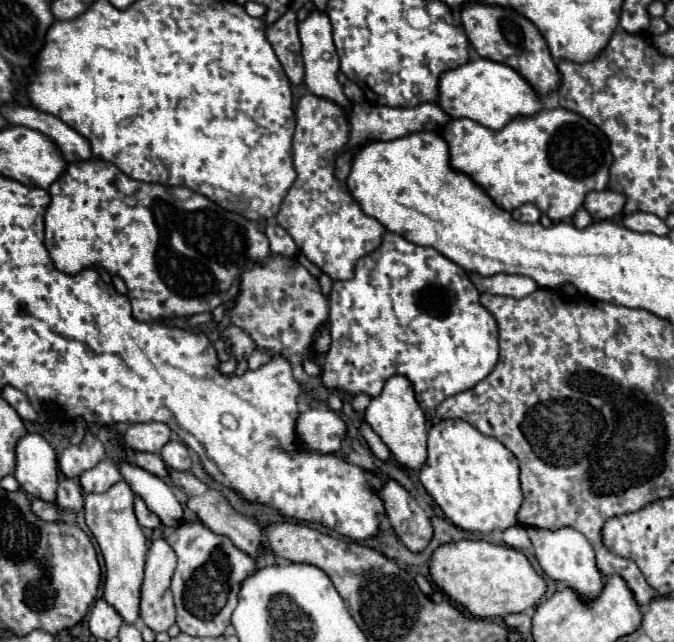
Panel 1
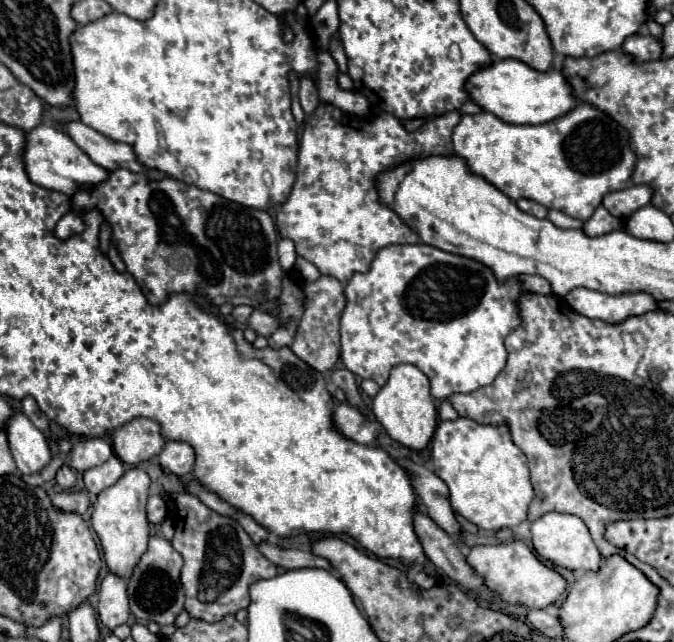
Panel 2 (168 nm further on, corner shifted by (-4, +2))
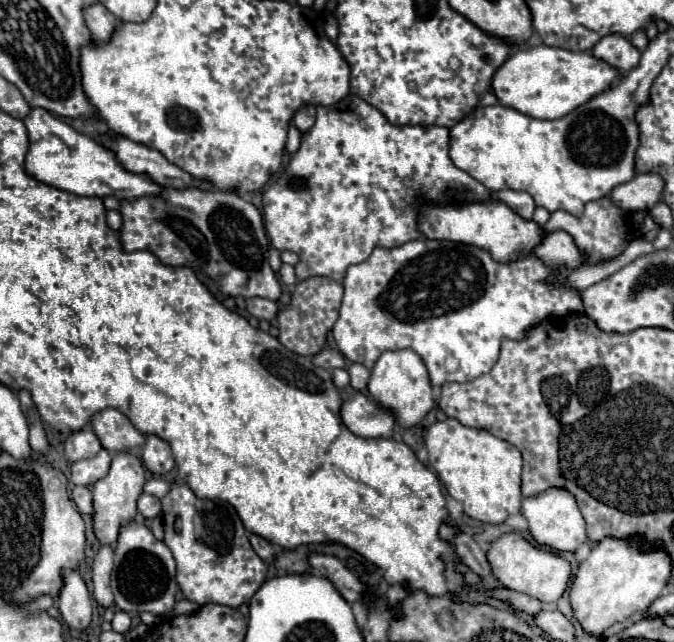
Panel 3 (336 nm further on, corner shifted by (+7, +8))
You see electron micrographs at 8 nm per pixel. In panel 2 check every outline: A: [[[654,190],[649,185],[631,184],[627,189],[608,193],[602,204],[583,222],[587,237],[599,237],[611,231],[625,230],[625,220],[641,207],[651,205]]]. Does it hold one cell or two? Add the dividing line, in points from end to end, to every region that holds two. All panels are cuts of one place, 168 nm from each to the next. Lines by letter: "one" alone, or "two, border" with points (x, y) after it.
A: two, border (602, 204), (609, 212), (624, 220)

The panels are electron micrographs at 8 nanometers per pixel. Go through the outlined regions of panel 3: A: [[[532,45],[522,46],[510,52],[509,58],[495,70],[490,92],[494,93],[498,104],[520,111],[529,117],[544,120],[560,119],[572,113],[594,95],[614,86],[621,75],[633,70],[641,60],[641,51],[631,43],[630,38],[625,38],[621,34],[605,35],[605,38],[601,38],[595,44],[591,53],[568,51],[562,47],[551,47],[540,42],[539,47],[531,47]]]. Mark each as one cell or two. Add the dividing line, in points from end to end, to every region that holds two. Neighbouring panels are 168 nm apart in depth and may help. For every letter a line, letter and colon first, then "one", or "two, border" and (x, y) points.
A: two, border (590, 53), (608, 62), (621, 74)

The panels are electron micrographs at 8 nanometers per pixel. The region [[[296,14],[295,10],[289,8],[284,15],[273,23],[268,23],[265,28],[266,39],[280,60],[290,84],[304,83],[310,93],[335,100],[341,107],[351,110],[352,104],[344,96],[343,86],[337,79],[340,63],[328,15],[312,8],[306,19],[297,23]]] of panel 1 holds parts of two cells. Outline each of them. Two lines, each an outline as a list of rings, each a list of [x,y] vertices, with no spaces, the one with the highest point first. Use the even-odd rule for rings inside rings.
[[[289,8],[284,15],[273,23],[268,23],[265,28],[266,39],[280,60],[291,85],[302,84],[305,75],[296,14],[295,10]]]
[[[310,9],[306,19],[297,24],[297,30],[305,69],[303,83],[307,91],[317,96],[324,96],[326,99],[335,100],[335,103],[339,103],[341,107],[347,108],[348,111],[351,110],[352,104],[344,96],[343,86],[337,79],[340,63],[334,45],[330,19],[326,12]]]

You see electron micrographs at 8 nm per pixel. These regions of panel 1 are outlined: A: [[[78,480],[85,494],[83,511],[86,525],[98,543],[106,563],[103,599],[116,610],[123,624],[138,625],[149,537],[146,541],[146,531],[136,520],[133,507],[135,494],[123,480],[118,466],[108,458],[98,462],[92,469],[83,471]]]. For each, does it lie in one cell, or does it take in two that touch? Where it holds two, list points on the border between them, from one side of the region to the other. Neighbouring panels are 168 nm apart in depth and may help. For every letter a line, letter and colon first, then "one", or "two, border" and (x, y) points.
A: two, border (122, 480), (112, 484), (102, 492), (87, 492), (85, 494)

